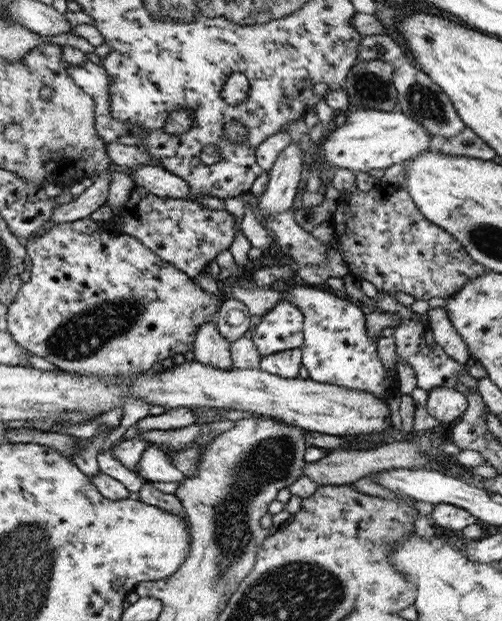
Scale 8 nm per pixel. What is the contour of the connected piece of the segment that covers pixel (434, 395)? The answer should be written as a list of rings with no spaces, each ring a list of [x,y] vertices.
[[[436,386],[427,393],[426,411],[445,428],[457,421],[467,409],[466,396],[455,389]]]

